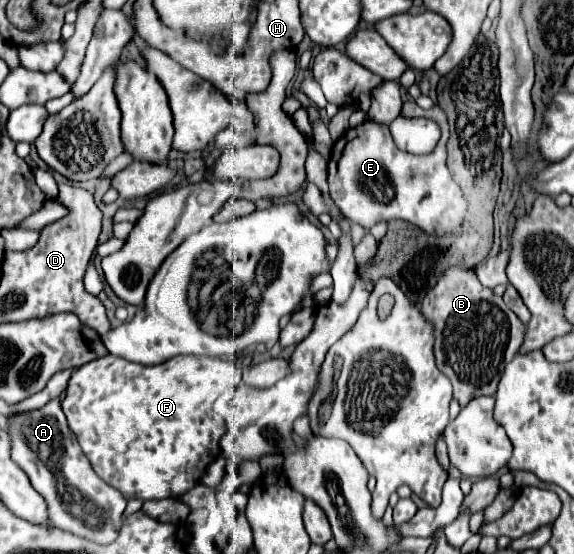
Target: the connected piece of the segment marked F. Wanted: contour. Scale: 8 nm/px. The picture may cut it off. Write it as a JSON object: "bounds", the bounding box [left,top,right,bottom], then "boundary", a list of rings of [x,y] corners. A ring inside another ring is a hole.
{"bounds":[61,276,371,498],"boundary":[[[357,276],[351,298],[343,306],[337,306],[335,302],[319,306],[317,324],[313,326],[311,334],[301,344],[297,344],[295,352],[289,358],[289,376],[285,376],[271,388],[259,390],[247,384],[239,386],[246,368],[245,356],[243,358],[241,355],[231,354],[229,362],[209,356],[177,356],[157,366],[143,366],[107,354],[81,366],[71,376],[65,398],[61,400],[63,412],[97,476],[117,488],[125,498],[177,498],[199,484],[207,466],[219,456],[219,452],[225,458],[235,460],[259,460],[267,454],[287,456],[289,452],[295,452],[295,442],[291,436],[293,422],[299,416],[307,414],[307,404],[319,384],[319,372],[327,350],[357,322],[371,290],[371,282],[365,282],[361,276]],[[237,357],[240,357],[240,361],[243,360],[242,366],[237,366]]]}

